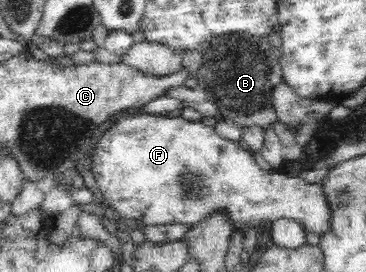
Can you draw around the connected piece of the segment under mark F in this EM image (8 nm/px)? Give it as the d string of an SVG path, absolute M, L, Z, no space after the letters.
M125 113L95 143L92 173L105 201L123 218L136 219L144 225L185 223L193 226L221 209L227 213L236 231L240 231L243 225L257 225L276 219L298 221L318 236L329 230L332 210L321 183L306 183L300 177L290 177L275 170L264 171L256 164L251 150L217 135L213 122L190 121L181 116Z

